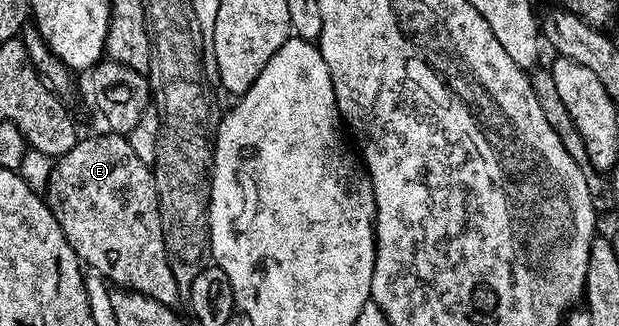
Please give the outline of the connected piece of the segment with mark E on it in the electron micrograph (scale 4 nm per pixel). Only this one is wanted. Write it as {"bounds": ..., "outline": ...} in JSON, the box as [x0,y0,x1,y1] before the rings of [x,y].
{"bounds":[44,131,180,306],"outline":[[[109,131],[103,134],[103,137],[83,136],[72,151],[57,158],[44,190],[44,200],[54,212],[56,223],[60,223],[60,231],[64,231],[64,239],[68,239],[74,254],[87,266],[90,264],[93,272],[105,277],[111,286],[131,289],[165,305],[177,306],[180,286],[166,254],[154,170],[132,151],[123,134]]]}

